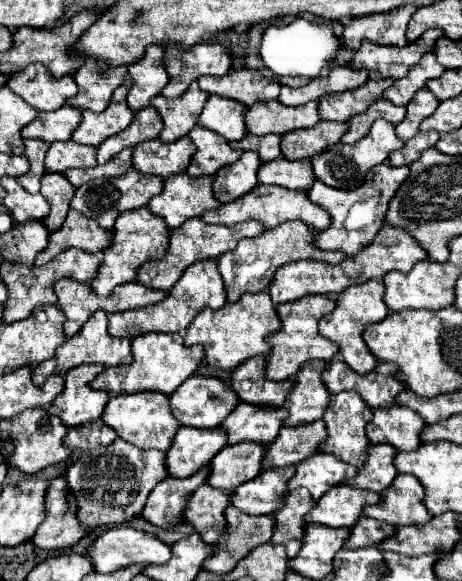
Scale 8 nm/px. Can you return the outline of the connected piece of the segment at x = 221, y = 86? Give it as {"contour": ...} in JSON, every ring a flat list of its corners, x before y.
{"contour":[[240,69,226,75,216,75,216,77,204,75,198,79,198,85,208,93,236,99,246,107,252,107,256,101,276,99,280,93,280,83,276,79,264,77,256,69]]}

